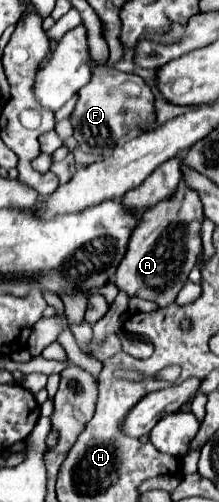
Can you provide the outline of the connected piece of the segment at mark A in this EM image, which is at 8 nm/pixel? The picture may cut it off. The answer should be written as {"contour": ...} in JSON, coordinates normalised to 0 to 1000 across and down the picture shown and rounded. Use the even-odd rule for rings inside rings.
{"contour":[[[836,363],[781,398],[744,398],[717,410],[653,422],[644,442],[616,450],[580,502],[534,534],[525,566],[598,590],[635,590],[708,602],[717,610],[772,610],[799,602],[854,546],[890,530],[900,506],[918,498],[918,438],[927,412],[895,380],[854,375]]]}

